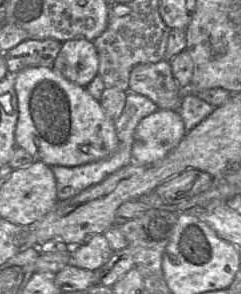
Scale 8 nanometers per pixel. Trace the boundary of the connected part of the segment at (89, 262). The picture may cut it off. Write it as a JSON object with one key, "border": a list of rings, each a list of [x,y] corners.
{"border":[[[95,234],[71,249],[71,263],[80,269],[93,271],[107,263],[112,254],[113,250],[104,235]]]}

